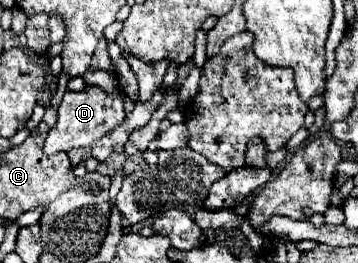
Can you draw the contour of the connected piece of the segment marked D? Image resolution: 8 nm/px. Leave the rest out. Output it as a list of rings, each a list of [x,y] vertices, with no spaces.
[[[87,85],[83,91],[67,91],[59,103],[59,121],[49,131],[43,153],[55,155],[59,151],[69,151],[75,147],[87,147],[93,141],[101,139],[107,131],[121,125],[125,121],[125,109],[123,109],[123,97],[109,97],[101,87]]]

